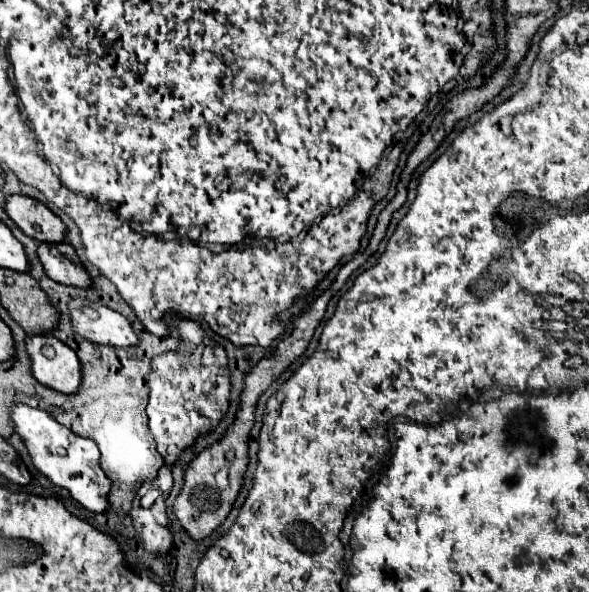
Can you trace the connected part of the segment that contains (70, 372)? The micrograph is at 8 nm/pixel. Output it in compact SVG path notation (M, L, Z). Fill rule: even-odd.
M35 335L27 337L27 351L33 361L33 377L39 383L65 395L71 395L79 389L79 381L83 379L81 363L77 359L77 353L65 343L53 335ZM45 345L53 347L55 351L51 359L43 355Z

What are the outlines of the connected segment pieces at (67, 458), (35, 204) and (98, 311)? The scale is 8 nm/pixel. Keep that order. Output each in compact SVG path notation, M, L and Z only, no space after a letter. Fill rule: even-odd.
M21 403L13 407L11 419L17 427L17 433L23 437L23 441L29 449L33 465L49 481L67 489L73 495L73 499L77 499L85 509L89 509L93 513L105 513L109 509L107 495L109 495L111 483L99 465L99 449L93 439L79 437L77 433L73 433L67 427L63 427L61 423L57 423L49 413L31 409Z
M11 195L5 203L9 217L17 223L17 227L41 241L41 243L63 243L67 227L65 223L43 203L23 197L23 195Z
M83 302L77 308L70 307L70 316L75 331L93 343L113 345L113 347L139 345L139 337L129 319L103 305L95 303L95 306L91 306Z

